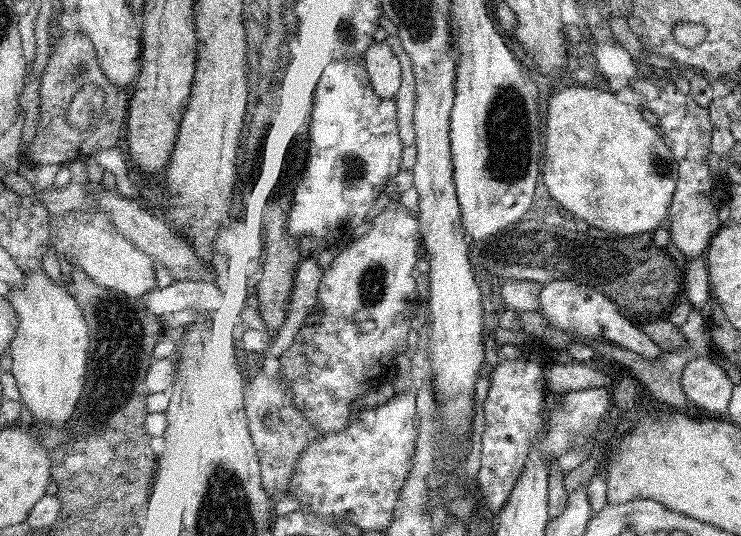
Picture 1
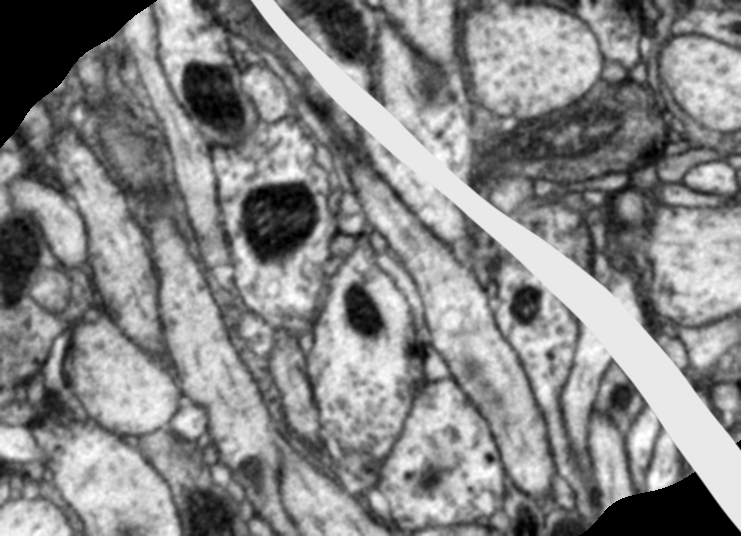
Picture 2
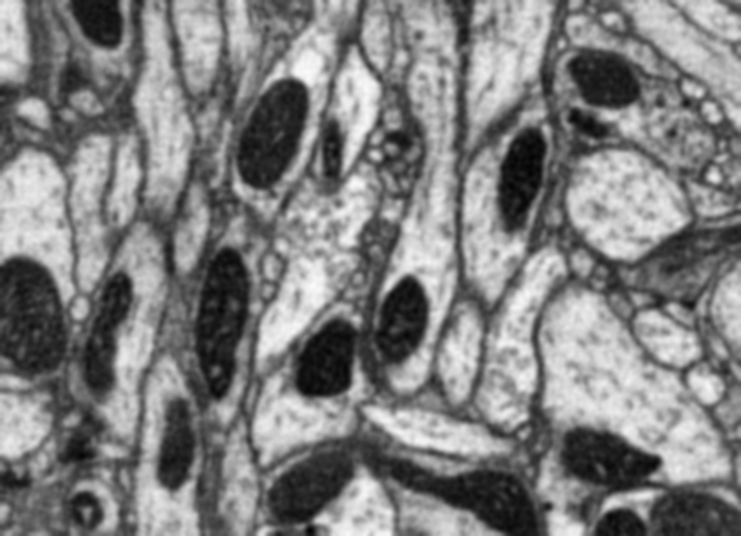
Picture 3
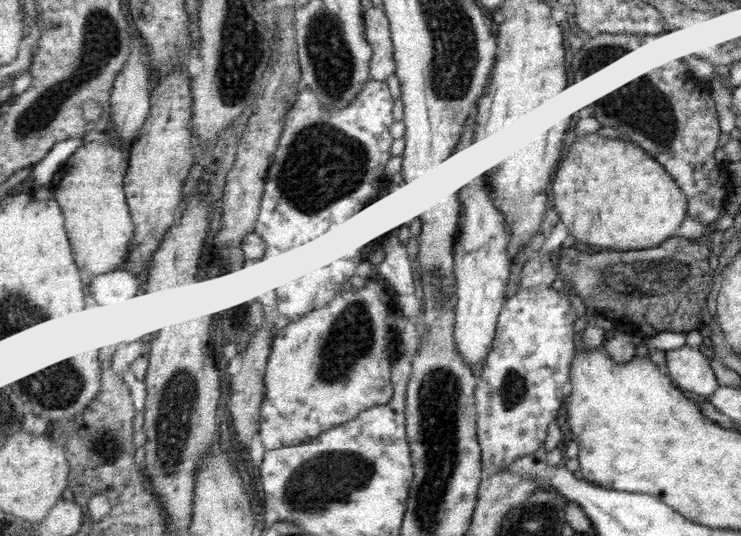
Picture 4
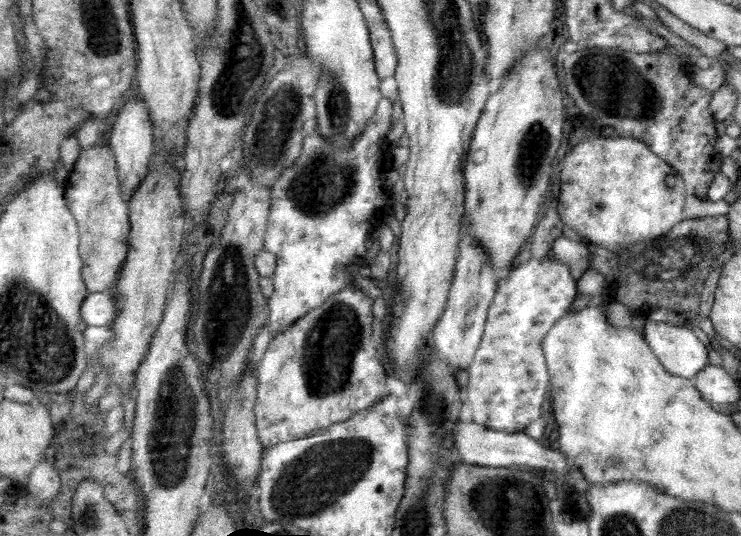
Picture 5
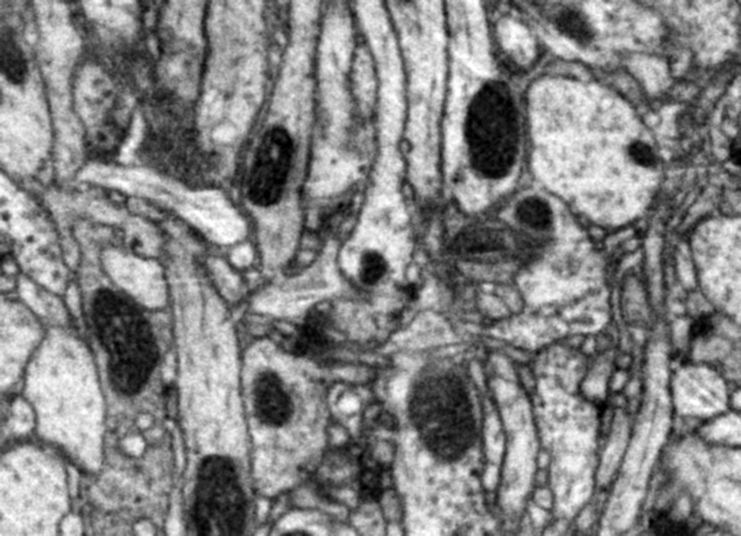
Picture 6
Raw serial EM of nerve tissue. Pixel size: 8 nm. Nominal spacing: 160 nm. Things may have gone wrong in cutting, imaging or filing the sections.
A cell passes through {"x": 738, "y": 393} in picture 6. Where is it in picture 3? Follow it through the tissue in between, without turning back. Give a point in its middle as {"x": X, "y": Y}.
{"x": 707, "y": 388}

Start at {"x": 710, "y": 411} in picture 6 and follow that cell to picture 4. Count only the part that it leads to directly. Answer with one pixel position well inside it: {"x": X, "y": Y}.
{"x": 686, "y": 366}

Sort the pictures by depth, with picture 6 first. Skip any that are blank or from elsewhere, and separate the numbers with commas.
6, 1, 2, 4, 5, 3

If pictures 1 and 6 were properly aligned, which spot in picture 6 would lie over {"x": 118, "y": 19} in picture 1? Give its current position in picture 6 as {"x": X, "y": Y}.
{"x": 131, "y": 23}

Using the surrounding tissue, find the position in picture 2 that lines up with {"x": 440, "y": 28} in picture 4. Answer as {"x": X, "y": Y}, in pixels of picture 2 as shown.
{"x": 320, "y": 23}

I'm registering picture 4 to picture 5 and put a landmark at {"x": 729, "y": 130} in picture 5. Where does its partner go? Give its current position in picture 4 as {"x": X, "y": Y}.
{"x": 734, "y": 141}

